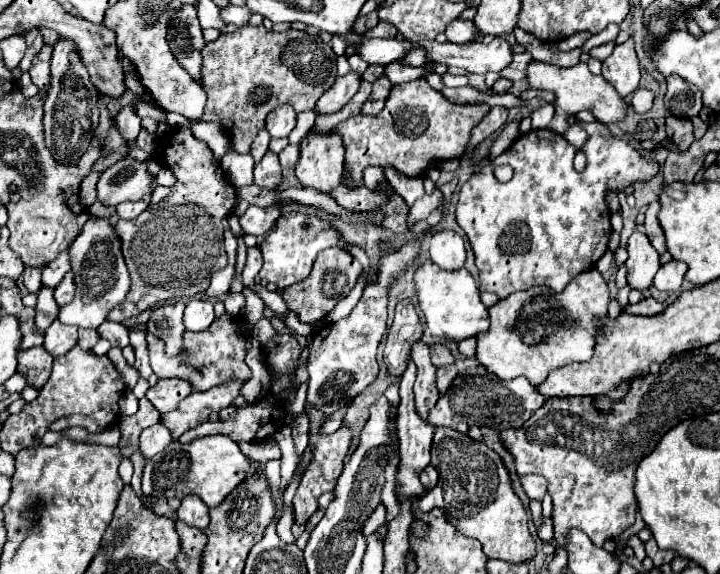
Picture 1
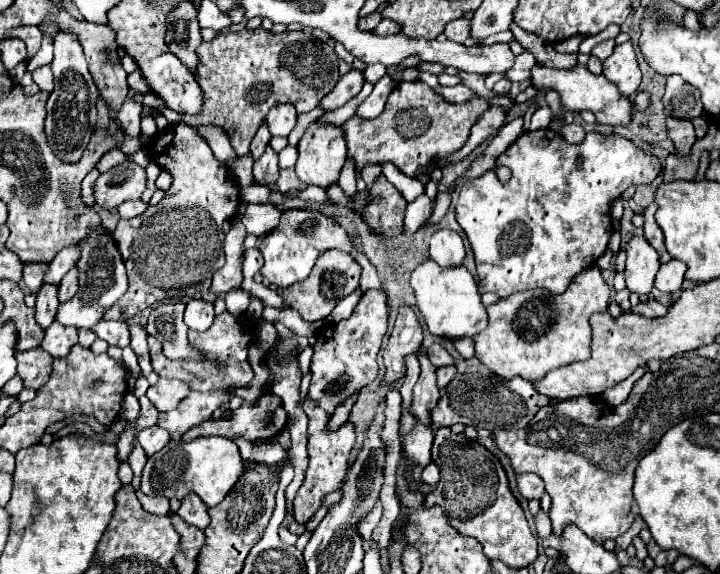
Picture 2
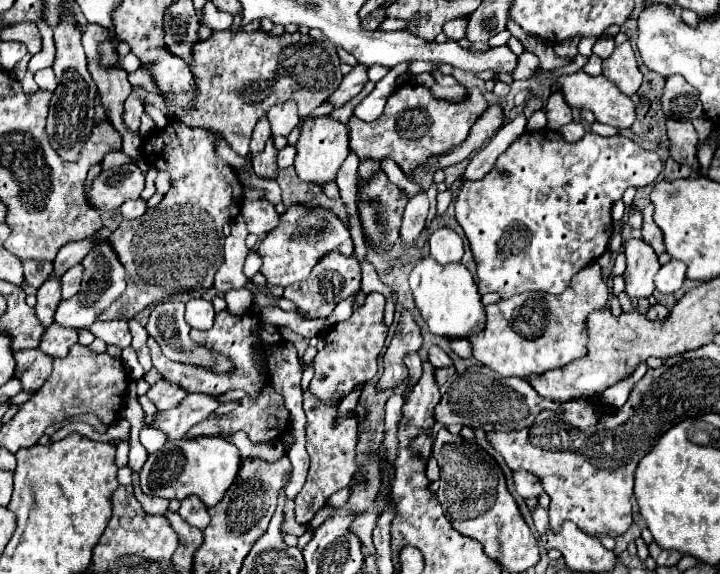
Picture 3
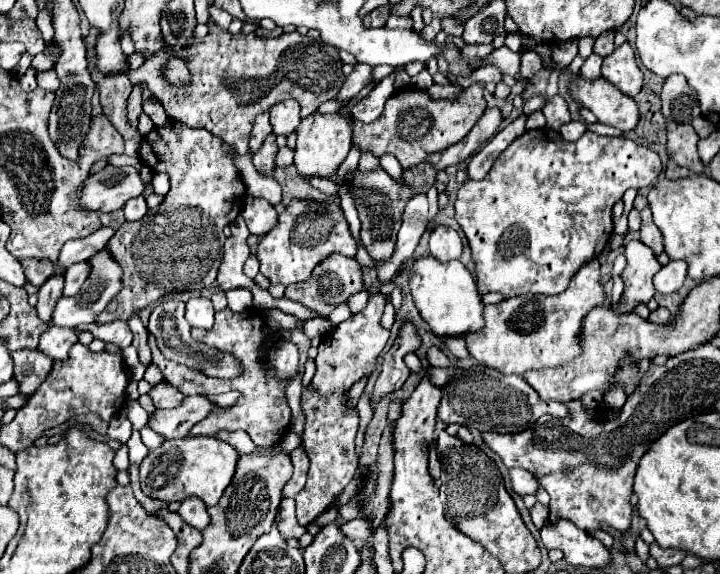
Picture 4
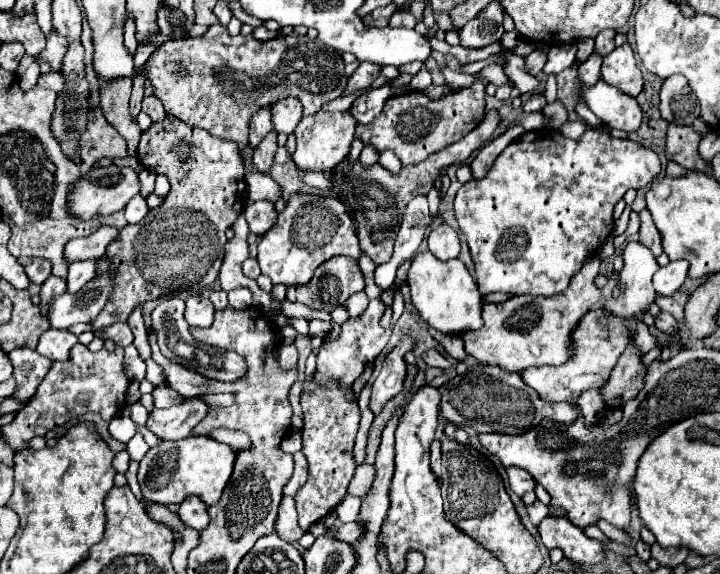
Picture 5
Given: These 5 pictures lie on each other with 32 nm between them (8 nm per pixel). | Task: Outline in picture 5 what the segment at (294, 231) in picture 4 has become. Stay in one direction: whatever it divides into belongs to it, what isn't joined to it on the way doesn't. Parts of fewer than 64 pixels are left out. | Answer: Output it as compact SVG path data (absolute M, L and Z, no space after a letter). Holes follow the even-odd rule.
M292 196L284 212L278 214L278 222L258 242L258 264L262 274L268 276L272 284L284 286L306 284L312 272L336 254L356 260L360 256L360 246L342 202L330 196Z

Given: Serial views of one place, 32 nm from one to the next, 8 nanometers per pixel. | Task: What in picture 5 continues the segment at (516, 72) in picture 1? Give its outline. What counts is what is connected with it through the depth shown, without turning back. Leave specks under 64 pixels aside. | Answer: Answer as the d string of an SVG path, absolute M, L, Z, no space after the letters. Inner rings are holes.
M534 50L534 52L530 52L530 54L524 58L524 64L526 64L526 72L528 72L530 76L536 76L536 74L544 68L544 64L546 64L546 54L540 52L540 50Z

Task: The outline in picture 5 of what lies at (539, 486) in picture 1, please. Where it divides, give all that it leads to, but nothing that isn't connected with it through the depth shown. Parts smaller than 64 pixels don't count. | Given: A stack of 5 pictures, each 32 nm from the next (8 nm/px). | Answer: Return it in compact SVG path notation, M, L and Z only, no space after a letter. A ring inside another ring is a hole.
M508 468L508 478L510 478L512 492L516 492L518 496L522 496L526 492L534 492L534 488L536 488L536 480L524 468Z

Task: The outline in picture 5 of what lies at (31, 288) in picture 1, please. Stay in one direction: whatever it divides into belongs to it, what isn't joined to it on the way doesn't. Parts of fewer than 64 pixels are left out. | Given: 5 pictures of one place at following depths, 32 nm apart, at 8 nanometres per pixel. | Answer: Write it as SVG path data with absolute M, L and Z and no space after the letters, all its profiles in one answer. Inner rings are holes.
M20 258L20 264L24 266L26 276L32 280L32 284L44 284L44 280L52 274L52 264L48 260Z

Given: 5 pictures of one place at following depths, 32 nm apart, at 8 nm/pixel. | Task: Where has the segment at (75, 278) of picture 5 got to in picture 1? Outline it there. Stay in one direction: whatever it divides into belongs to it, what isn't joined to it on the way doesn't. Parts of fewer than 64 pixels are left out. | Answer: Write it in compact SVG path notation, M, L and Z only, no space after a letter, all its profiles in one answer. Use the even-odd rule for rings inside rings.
M68 272L68 276L64 276L64 280L54 288L54 298L56 298L60 308L66 306L68 302L72 302L74 290L76 290L76 286L74 286L74 280L72 280L72 272Z

